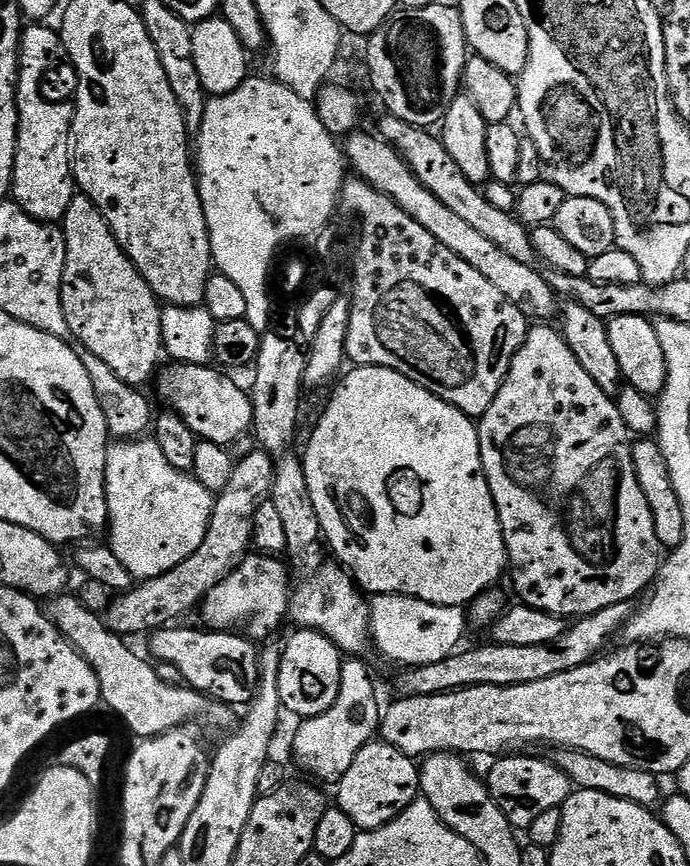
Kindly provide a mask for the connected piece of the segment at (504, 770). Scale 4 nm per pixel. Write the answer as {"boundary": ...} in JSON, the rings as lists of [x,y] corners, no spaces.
{"boundary":[[[528,754],[501,755],[486,775],[488,793],[517,830],[527,830],[538,814],[546,814],[546,810],[551,808],[560,808],[574,791],[572,779],[551,759],[539,760],[536,756],[524,755]]]}

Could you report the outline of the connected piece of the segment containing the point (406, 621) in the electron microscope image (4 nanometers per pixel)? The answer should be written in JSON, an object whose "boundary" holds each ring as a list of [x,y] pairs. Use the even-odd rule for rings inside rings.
{"boundary":[[[378,596],[370,600],[372,626],[370,640],[382,655],[396,664],[408,668],[426,666],[430,662],[442,662],[461,647],[460,639],[470,625],[464,608],[438,606],[415,600],[412,596]]]}

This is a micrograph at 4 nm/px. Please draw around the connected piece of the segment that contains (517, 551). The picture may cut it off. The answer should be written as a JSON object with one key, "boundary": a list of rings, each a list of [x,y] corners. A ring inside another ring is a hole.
{"boundary":[[[552,326],[529,327],[528,337],[522,342],[518,354],[514,354],[502,390],[494,394],[494,402],[490,402],[490,410],[486,410],[486,414],[479,417],[480,453],[486,482],[490,486],[490,494],[494,498],[494,506],[498,510],[498,518],[506,542],[512,584],[520,595],[517,597],[523,603],[543,612],[565,618],[579,618],[594,614],[598,610],[606,610],[606,606],[635,601],[635,596],[644,587],[645,591],[655,581],[662,563],[662,549],[658,542],[658,534],[654,530],[654,518],[650,514],[646,494],[642,494],[642,486],[638,486],[638,478],[634,474],[630,433],[628,427],[622,422],[622,414],[618,414],[615,399],[607,396],[602,386],[598,386],[598,382],[594,382],[594,378],[590,378],[590,374],[582,370],[582,362],[574,358],[574,350],[566,346],[559,331],[555,327],[548,327]]]}

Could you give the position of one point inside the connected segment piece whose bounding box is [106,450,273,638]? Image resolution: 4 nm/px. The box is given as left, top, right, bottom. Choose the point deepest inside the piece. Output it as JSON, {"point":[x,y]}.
{"point":[150,605]}

